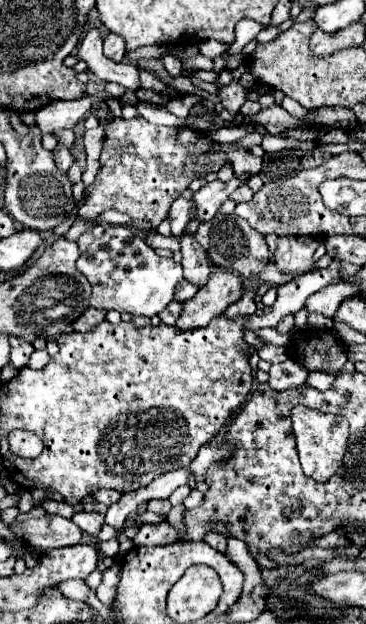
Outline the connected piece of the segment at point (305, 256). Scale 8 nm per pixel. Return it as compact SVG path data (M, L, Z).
M284 236L278 240L274 264L280 272L298 278L314 266L312 254L318 248L318 244L320 240L314 236Z

